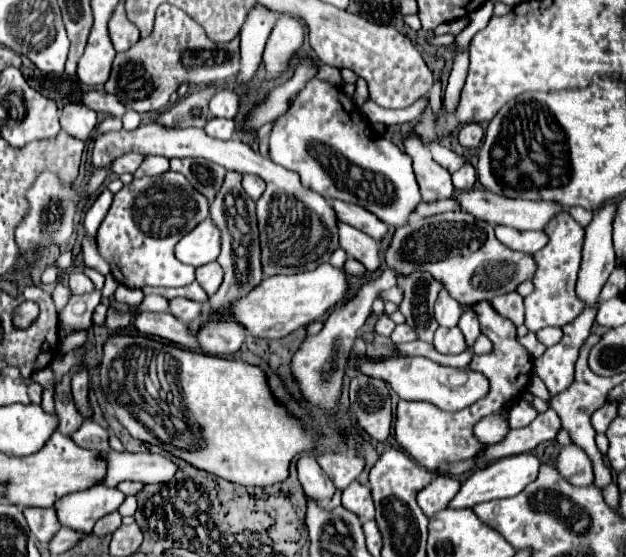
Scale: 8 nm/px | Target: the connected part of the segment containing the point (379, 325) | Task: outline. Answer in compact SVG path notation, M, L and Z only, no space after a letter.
M380 316L376 322L376 334L380 334L380 336L390 336L394 328L396 328L396 324L386 316Z

